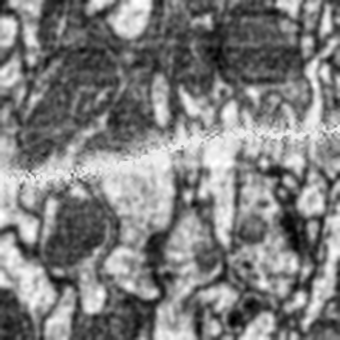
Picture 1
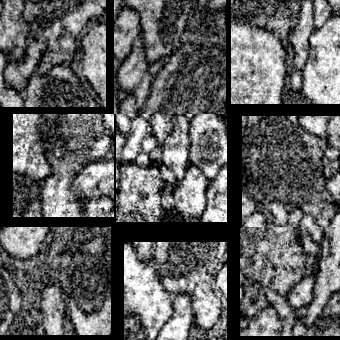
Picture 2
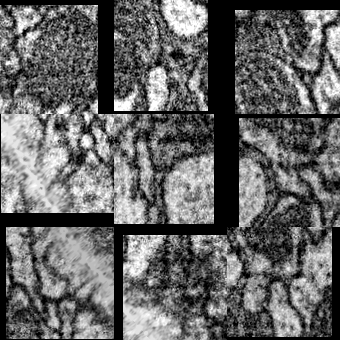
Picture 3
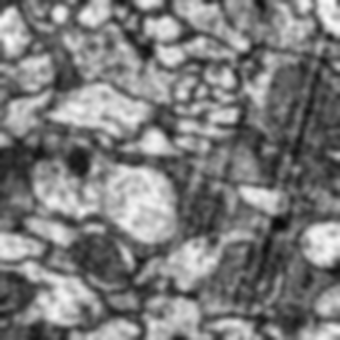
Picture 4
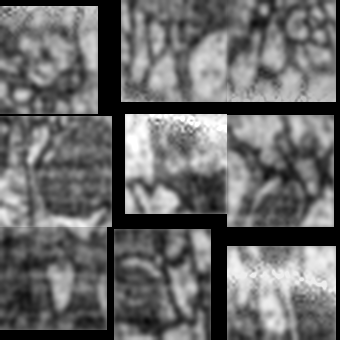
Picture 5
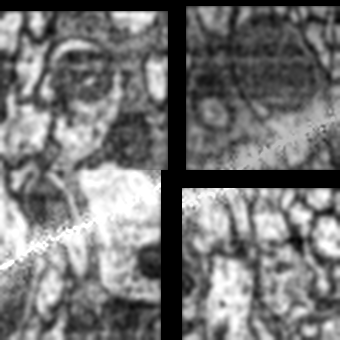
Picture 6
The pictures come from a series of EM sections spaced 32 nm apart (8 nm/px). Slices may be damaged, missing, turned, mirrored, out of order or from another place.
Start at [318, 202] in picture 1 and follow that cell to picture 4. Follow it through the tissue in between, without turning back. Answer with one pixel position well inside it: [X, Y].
[164, 27]

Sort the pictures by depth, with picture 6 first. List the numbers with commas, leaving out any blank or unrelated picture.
6, 5, 4, 3, 2, 1

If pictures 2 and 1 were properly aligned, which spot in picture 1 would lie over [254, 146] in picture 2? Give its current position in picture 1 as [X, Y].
[231, 32]

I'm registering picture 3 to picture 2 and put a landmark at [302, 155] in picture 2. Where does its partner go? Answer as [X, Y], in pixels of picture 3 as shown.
[41, 52]

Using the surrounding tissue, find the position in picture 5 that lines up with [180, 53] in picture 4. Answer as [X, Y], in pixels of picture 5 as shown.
[287, 71]

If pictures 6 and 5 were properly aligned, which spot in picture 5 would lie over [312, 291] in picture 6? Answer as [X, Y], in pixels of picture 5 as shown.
[19, 53]

